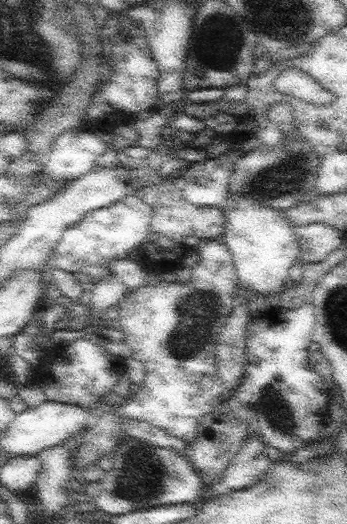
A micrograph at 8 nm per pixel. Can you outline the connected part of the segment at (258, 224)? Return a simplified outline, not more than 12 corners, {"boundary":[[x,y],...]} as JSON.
{"boundary":[[231,196],[223,241],[238,284],[281,295],[298,266],[283,210]]}

